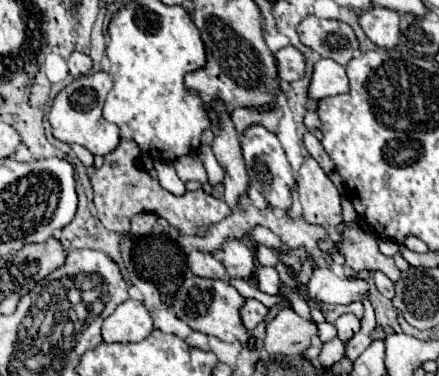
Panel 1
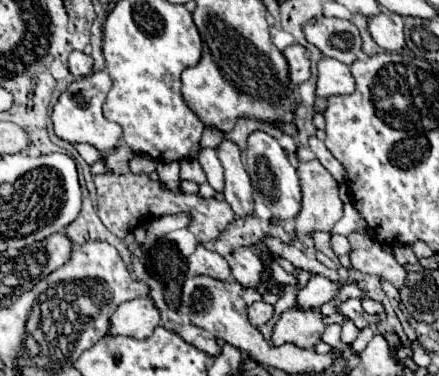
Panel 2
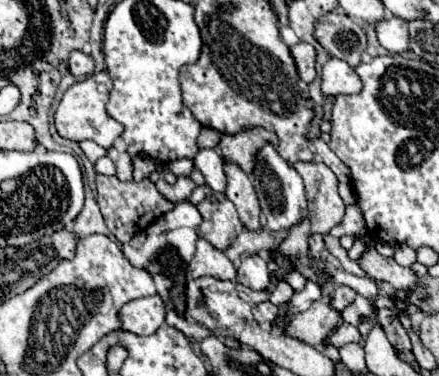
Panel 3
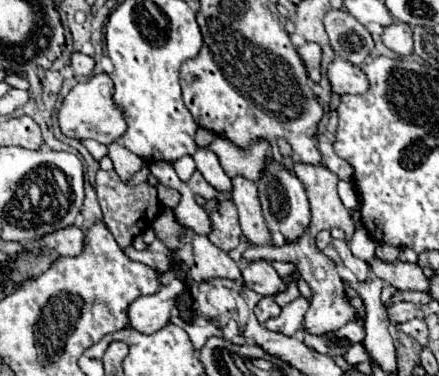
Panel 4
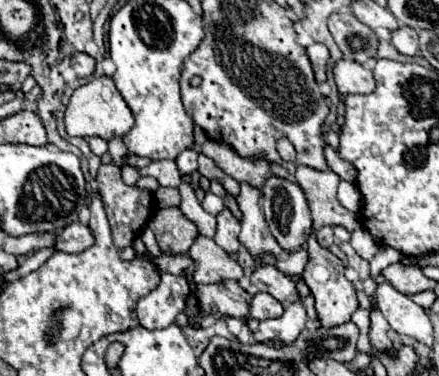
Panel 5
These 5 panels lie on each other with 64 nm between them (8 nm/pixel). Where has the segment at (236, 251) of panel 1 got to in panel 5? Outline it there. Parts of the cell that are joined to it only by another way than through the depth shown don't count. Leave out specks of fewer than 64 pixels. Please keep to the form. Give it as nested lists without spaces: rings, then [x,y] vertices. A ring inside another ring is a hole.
[[[268,264],[268,266],[262,266],[262,268],[254,270],[250,280],[260,292],[268,292],[268,294],[272,294],[276,300],[280,300],[284,304],[302,302],[292,278],[284,276],[274,264]]]

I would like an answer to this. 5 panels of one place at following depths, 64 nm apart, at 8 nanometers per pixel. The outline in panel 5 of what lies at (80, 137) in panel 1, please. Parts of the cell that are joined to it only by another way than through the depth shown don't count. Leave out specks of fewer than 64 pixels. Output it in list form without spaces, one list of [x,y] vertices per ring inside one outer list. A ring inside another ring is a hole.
[[[102,76],[102,78],[90,80],[88,84],[74,90],[70,104],[66,106],[64,124],[66,124],[66,130],[70,136],[82,136],[82,138],[100,136],[104,140],[112,140],[116,136],[124,136],[134,126],[134,116],[132,116],[132,110],[128,108],[128,104],[124,102],[124,98],[120,96],[112,78]]]

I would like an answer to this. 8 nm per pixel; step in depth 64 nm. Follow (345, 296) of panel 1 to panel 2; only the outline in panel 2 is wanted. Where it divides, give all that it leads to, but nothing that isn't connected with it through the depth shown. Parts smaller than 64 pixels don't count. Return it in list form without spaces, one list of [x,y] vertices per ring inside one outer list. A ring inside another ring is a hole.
[[[312,276],[308,280],[308,284],[296,294],[296,304],[300,308],[314,308],[314,306],[326,304],[336,294],[338,294],[338,290],[336,290],[334,282],[322,278],[322,276]]]

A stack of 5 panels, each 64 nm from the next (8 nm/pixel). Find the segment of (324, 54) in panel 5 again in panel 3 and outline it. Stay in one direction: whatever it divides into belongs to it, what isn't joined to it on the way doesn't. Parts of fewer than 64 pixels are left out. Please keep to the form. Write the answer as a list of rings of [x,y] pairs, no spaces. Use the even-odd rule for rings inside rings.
[[[296,44],[290,48],[292,50],[292,56],[296,60],[296,66],[298,66],[298,72],[300,72],[300,80],[304,80],[306,84],[310,84],[314,78],[316,78],[316,50],[314,46],[310,44]]]

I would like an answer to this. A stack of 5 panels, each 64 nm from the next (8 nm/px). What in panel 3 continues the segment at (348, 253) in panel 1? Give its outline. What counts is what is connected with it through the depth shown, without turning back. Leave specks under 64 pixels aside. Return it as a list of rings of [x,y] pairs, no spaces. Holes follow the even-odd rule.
[[[366,236],[366,244],[370,246],[368,252],[360,258],[362,268],[366,270],[366,274],[370,274],[376,280],[388,282],[392,284],[396,290],[412,290],[418,286],[418,274],[412,268],[404,268],[400,266],[394,258],[386,258],[380,256],[374,248],[374,242]]]

